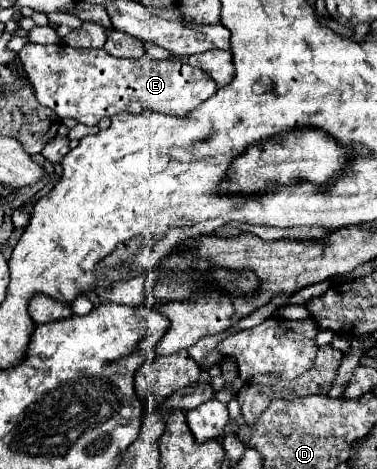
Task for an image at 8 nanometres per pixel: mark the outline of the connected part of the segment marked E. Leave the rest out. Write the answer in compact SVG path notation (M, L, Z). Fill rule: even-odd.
M26 43L18 53L20 65L34 85L40 105L52 109L60 119L72 117L84 125L96 125L100 117L112 117L122 111L140 113L146 109L186 115L202 103L202 95L214 95L218 85L206 71L182 63L176 56L156 60L150 55L138 59L116 59L104 49L72 49L66 43L36 45Z

